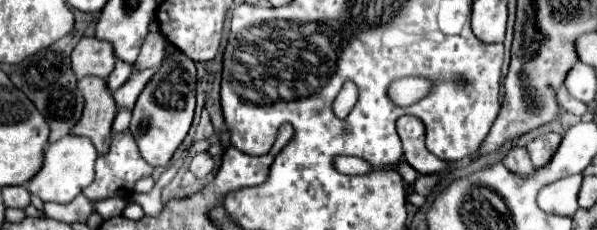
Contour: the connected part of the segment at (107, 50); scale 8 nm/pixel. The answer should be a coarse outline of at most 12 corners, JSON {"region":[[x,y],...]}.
{"region":[[83,37],[71,53],[77,79],[105,79],[113,71],[113,47]]}

